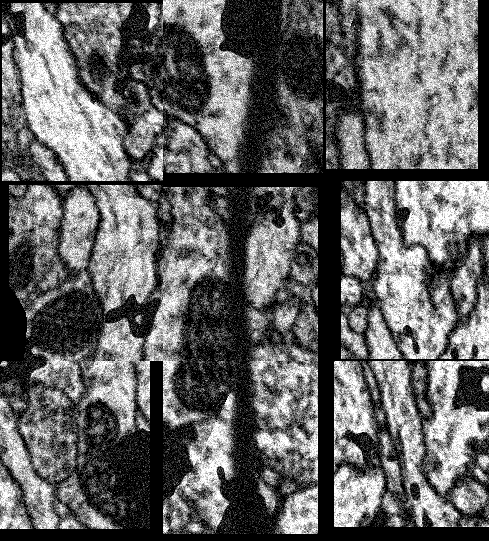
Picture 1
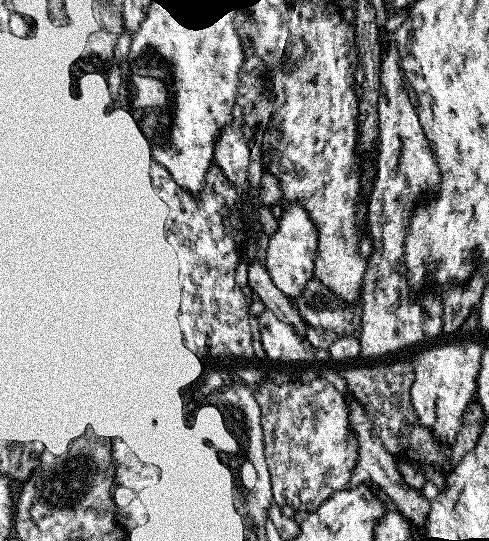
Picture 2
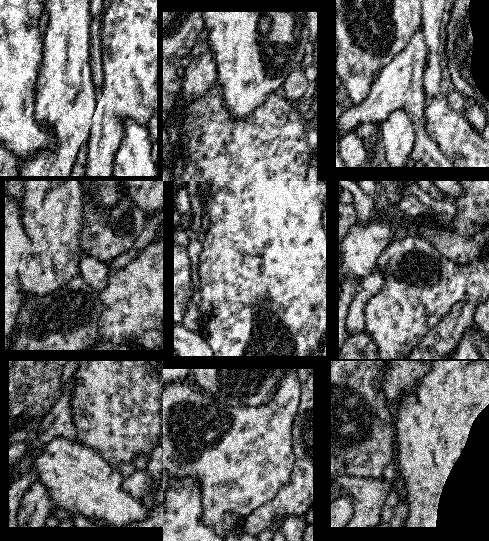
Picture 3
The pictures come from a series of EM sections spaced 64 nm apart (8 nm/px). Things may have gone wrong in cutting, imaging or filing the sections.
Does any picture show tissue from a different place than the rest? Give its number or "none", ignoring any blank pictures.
none

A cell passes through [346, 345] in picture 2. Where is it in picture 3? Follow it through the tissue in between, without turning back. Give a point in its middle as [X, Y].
[95, 274]

